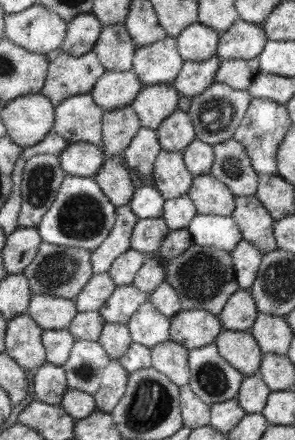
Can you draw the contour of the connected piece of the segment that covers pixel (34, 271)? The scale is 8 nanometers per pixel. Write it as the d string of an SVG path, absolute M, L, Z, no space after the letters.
M44 242L35 260L23 273L29 279L31 292L34 294L64 297L65 299L76 298L95 275L92 252Z

